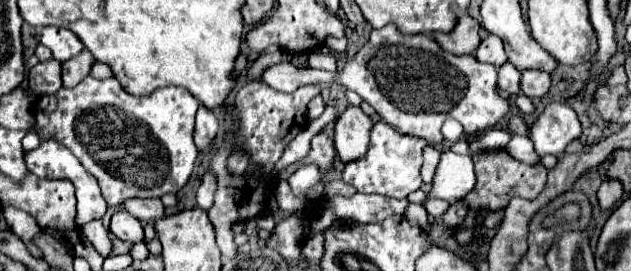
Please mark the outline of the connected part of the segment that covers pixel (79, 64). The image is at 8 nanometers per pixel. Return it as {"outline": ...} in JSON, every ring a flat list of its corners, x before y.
{"outline":[[83,50,79,56,73,56,71,60,63,62,63,86,73,88,75,84,79,84,89,74,93,62,95,60,87,50]]}

